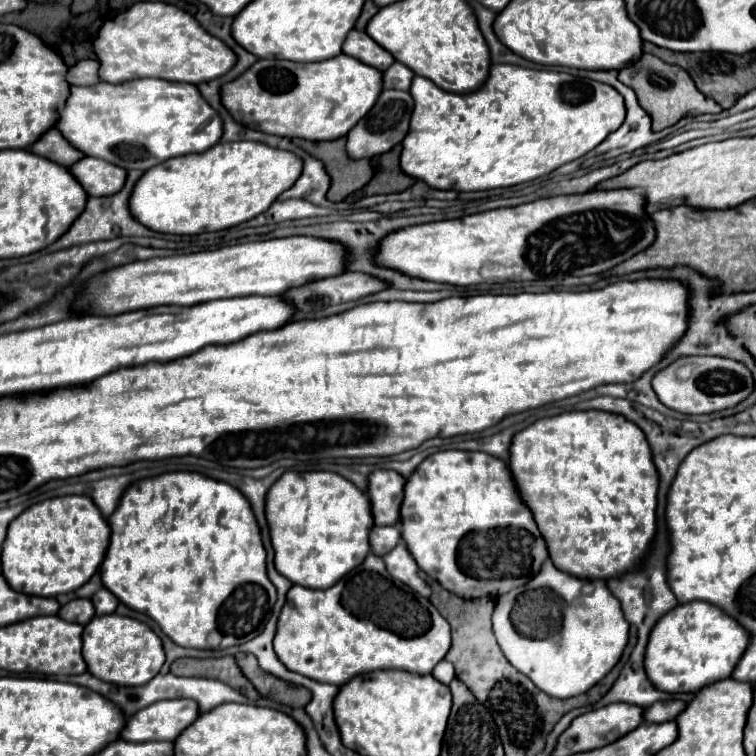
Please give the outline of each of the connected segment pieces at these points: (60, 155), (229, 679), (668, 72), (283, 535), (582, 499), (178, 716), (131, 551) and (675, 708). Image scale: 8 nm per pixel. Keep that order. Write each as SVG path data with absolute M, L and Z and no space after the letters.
M51 128L49 132L45 132L29 150L47 158L47 160L57 162L65 168L71 168L71 164L85 158L85 154L79 152L73 144L69 144L57 128Z
M223 656L223 658L207 658L207 660L197 660L197 658L185 658L181 662L175 662L173 666L175 674L179 676L203 676L203 678L215 678L223 680L231 688L243 692L251 700L257 700L259 694L253 688L253 684L243 676L239 666L235 664L233 656Z
M643 54L637 64L629 66L629 68L623 68L619 72L619 80L635 90L639 104L653 118L653 130L655 132L677 124L685 116L699 116L699 114L705 114L705 112L717 114L717 112L723 110L715 100L703 96L695 88L695 82L687 74L687 70L683 70L681 66L665 64L665 62L661 62L659 58L655 58L651 54Z
M285 472L267 492L267 522L271 530L271 542L275 550L275 568L293 584L323 590L337 584L347 572L355 570L367 558L371 544L369 534L375 526L369 496L361 492L353 482L335 472Z
M603 410L543 418L515 434L509 452L509 468L519 484L519 494L533 510L549 556L559 570L577 578L611 580L611 576L625 576L631 568L643 564L643 556L651 552L651 540L655 540L657 532L659 474L643 432L631 420Z
M161 700L131 716L121 732L127 742L169 740L173 742L183 728L187 728L199 716L199 704L195 700Z
M167 472L167 474L155 476L155 478L145 478L145 480L131 484L131 488L125 490L123 500L119 502L117 510L109 518L109 526L111 526L111 544L109 544L109 550L105 554L103 564L99 568L103 586L107 586L107 590L115 592L115 596L119 596L119 600L125 606L151 616L175 644L185 646L185 648L207 648L207 644L205 644L207 634L213 630L219 630L223 634L221 644L225 644L221 648L229 648L229 646L245 644L247 640L253 640L255 636L259 636L259 632L263 632L263 624L267 622L267 616L269 616L269 612L277 600L277 592L275 592L275 586L271 584L267 570L265 570L265 548L263 548L257 518L251 510L249 500L237 488L233 488L227 482L207 478L207 476L197 474L197 472Z
M665 700L665 702L655 702L649 708L645 708L645 722L669 722L675 720L687 704L683 700Z

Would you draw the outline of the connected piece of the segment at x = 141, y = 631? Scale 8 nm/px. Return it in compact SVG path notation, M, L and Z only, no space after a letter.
M107 614L93 616L93 620L85 626L83 658L87 662L87 670L99 680L119 686L139 686L159 674L159 668L165 662L165 652L159 636L143 622L119 614Z

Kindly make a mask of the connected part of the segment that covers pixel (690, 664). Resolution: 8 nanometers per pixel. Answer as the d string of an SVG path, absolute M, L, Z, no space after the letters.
M687 602L679 604L679 608L673 608L655 624L649 636L647 652L645 652L645 664L647 664L647 676L651 682L655 682L655 688L663 692L697 692L705 688L711 682L719 682L735 670L735 664L741 660L743 650L747 650L751 634L737 622L731 620L721 608L715 608L709 602Z

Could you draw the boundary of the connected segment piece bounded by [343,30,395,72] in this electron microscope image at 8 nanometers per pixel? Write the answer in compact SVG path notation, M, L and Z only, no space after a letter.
M351 30L347 34L345 44L343 44L343 52L347 56L361 60L363 64L369 64L369 66L381 70L381 72L395 62L395 58L385 48L381 48L365 32L359 32L359 30Z

